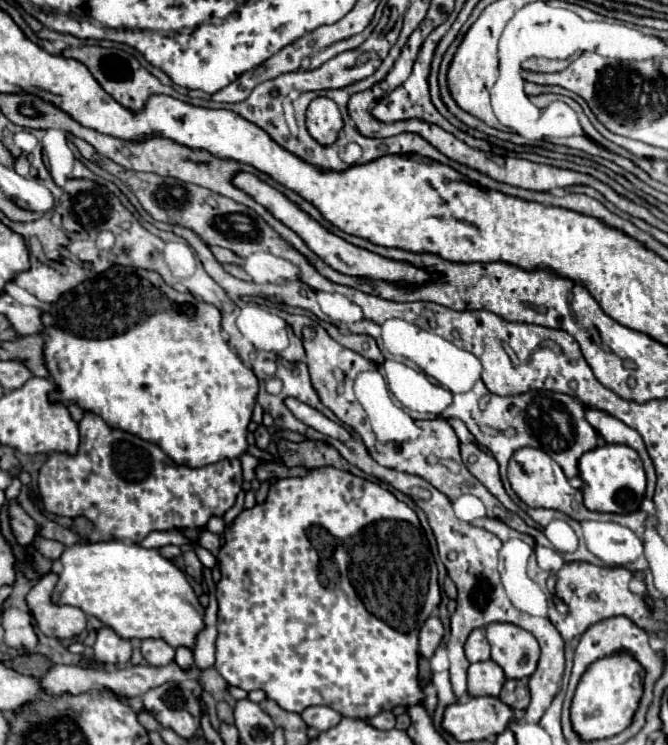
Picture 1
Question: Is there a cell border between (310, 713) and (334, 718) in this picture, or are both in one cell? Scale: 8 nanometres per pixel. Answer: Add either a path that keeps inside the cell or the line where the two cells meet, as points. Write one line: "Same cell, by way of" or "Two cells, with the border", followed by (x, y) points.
Same cell, by way of (321, 711)

